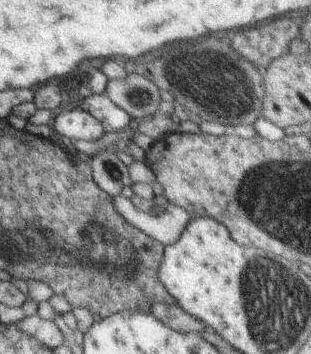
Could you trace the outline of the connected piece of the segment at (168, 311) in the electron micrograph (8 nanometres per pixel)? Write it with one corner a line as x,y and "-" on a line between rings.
156,303
152,306
151,311
153,316
177,332
197,332
201,334
207,326
204,321
187,313
178,303

